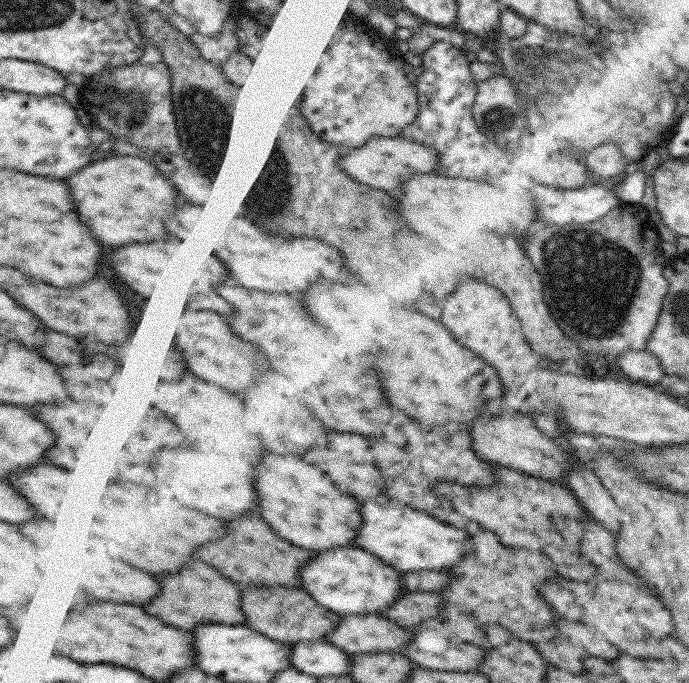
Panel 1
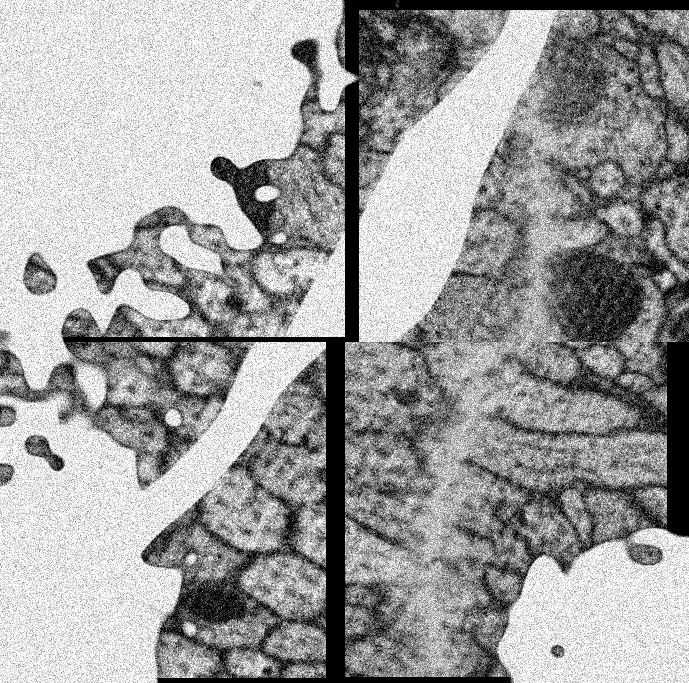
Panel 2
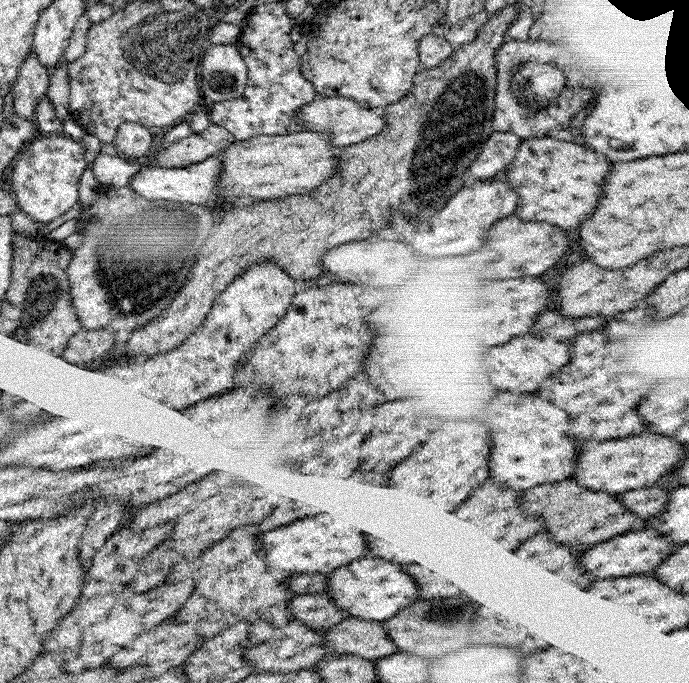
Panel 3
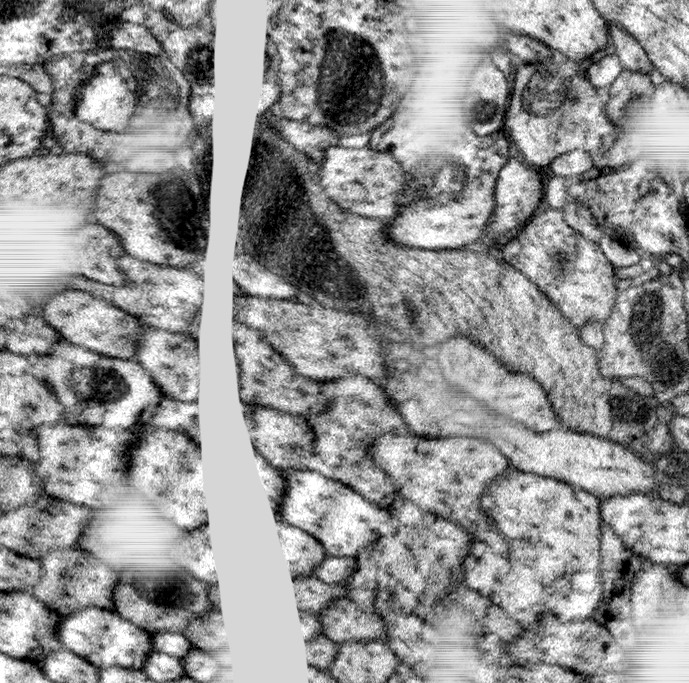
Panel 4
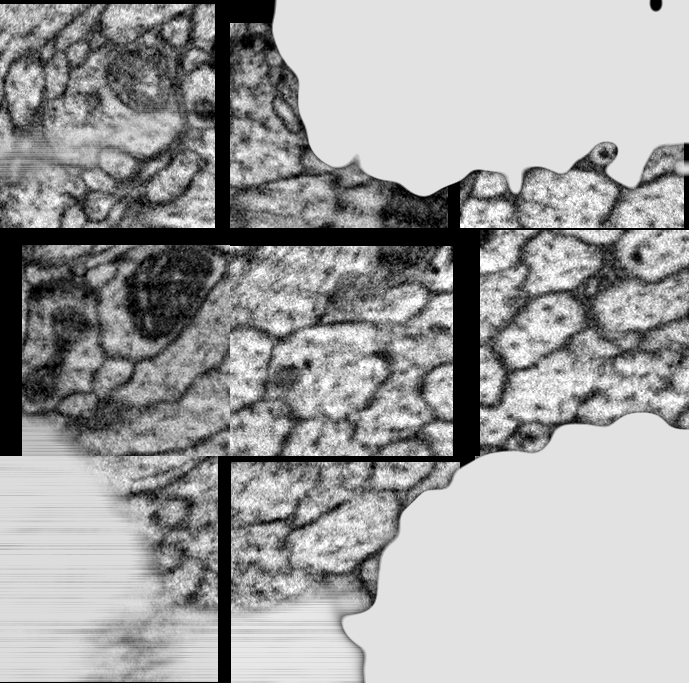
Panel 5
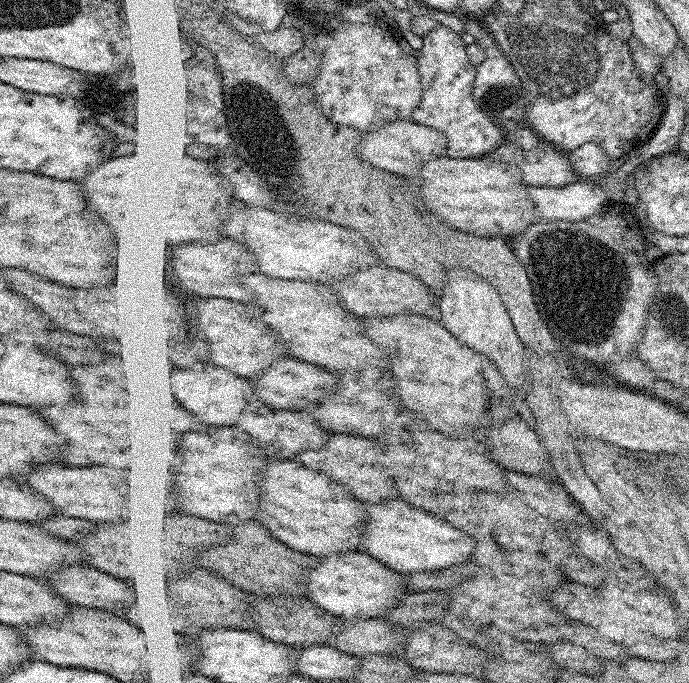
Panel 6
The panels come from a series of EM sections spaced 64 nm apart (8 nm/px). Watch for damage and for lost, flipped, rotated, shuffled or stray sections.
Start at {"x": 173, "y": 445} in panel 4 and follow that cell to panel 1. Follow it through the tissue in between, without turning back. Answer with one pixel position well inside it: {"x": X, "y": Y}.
{"x": 298, "y": 500}

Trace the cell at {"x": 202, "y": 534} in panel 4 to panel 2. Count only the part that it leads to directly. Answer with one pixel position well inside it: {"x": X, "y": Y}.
{"x": 295, "y": 589}

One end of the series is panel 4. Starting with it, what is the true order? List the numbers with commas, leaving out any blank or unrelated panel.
4, 5, 2, 3, 1, 6

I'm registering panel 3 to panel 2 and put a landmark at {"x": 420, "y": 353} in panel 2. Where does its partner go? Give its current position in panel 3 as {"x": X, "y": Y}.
{"x": 297, "y": 295}

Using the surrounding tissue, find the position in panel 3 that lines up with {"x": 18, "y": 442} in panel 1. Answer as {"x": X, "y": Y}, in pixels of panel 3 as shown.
{"x": 659, "y": 415}

